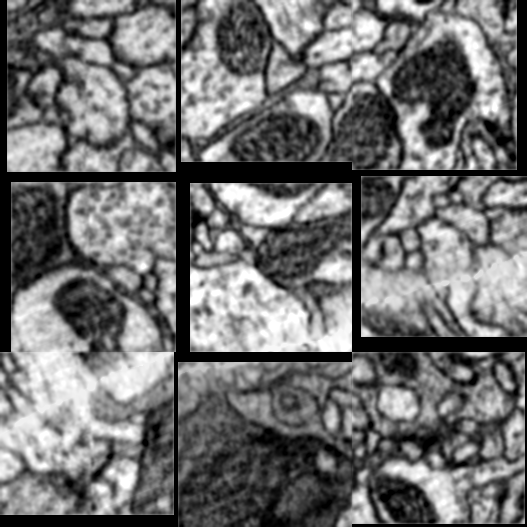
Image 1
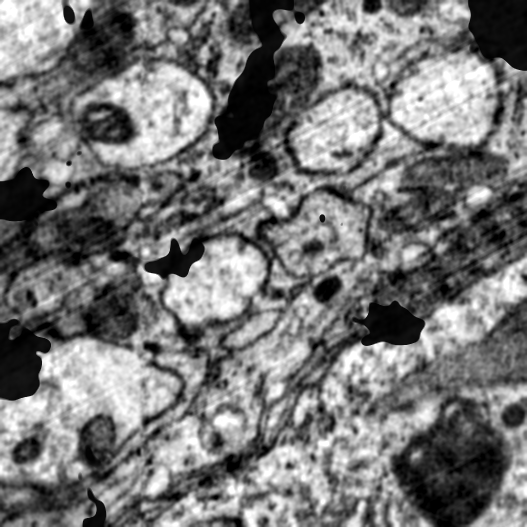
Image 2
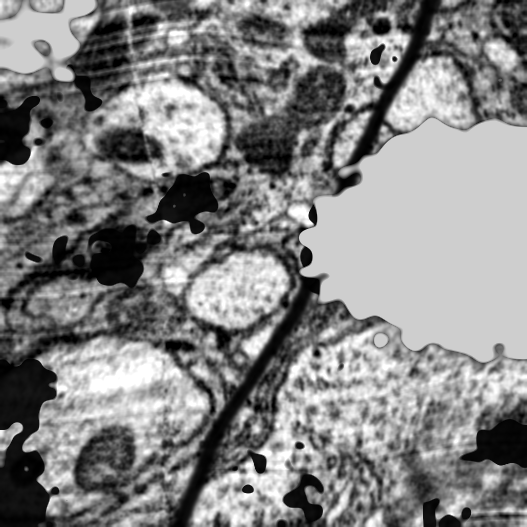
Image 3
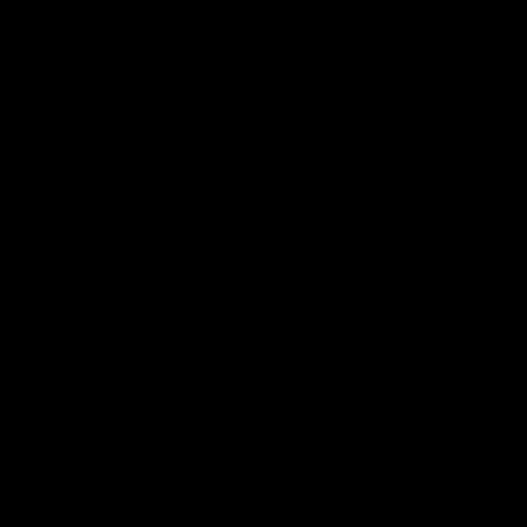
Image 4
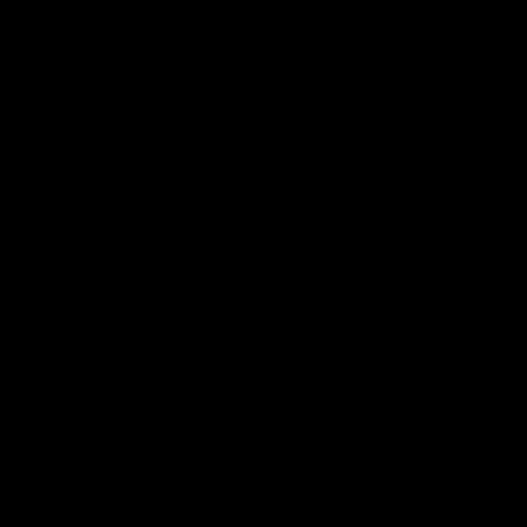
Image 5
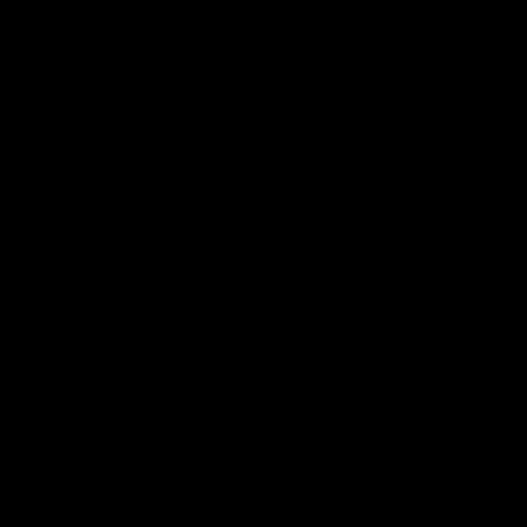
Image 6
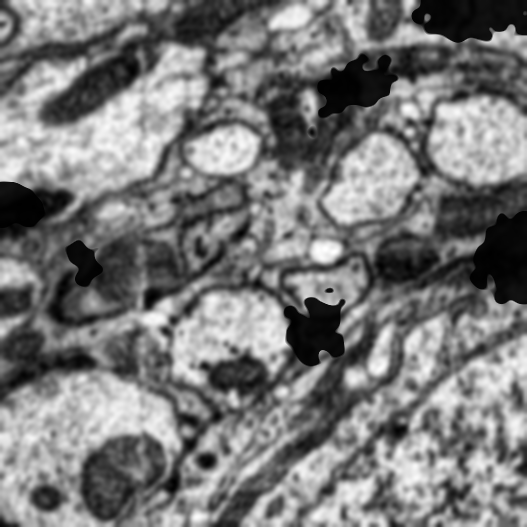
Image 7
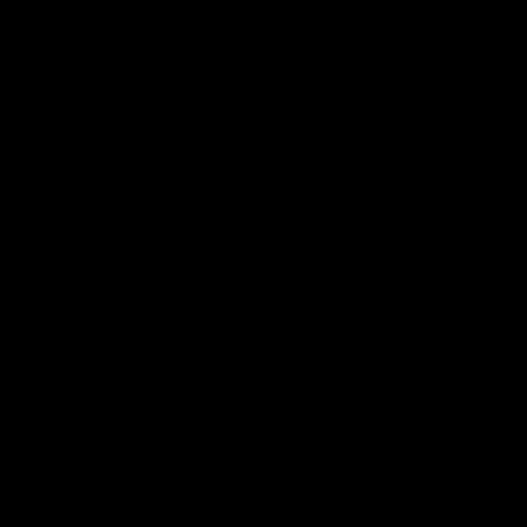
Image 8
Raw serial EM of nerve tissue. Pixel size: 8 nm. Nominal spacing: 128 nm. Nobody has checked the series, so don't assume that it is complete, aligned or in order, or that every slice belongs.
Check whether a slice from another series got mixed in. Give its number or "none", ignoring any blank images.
1

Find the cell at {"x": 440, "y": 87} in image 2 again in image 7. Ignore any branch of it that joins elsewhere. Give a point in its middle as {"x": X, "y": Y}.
{"x": 484, "y": 140}

